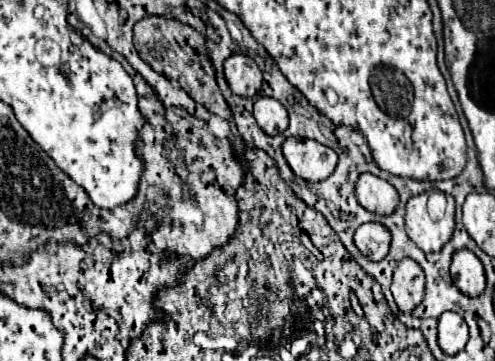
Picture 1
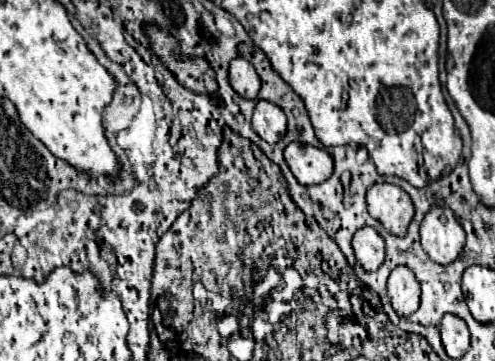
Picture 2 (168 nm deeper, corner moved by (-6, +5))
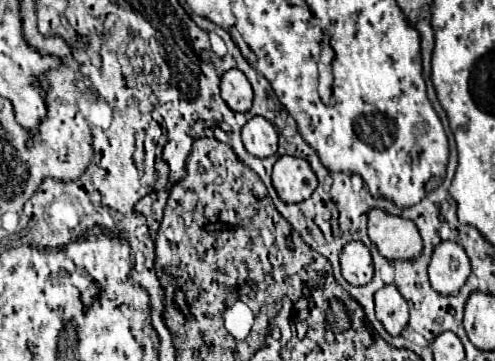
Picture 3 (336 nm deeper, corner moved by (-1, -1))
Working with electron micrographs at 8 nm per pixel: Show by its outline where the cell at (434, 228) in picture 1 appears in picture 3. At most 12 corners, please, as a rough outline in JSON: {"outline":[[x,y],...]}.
{"outline":[[453,241],[435,247],[429,281],[439,295],[457,295],[471,259]]}

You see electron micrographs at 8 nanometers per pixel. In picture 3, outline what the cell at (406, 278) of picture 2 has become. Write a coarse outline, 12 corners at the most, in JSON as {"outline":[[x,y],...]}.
{"outline":[[393,285],[375,293],[375,317],[393,337],[409,307]]}

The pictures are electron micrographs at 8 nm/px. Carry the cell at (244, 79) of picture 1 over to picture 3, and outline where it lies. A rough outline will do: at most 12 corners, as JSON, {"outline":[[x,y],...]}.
{"outline":[[239,69],[221,77],[221,97],[237,113],[249,111],[253,89]]}

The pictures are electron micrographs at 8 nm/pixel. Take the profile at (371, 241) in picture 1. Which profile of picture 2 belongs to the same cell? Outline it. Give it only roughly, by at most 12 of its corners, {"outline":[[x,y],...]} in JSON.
{"outline":[[374,227],[358,229],[352,239],[358,263],[376,271],[386,243]]}

